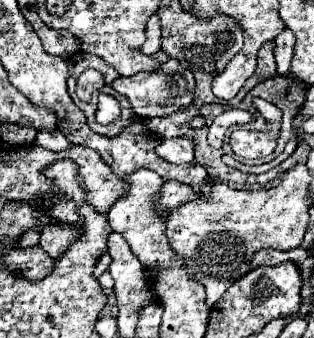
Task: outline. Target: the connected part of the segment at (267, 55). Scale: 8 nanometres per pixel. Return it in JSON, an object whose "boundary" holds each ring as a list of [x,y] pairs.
{"boundary":[[[267,42],[265,46],[260,48],[257,56],[257,72],[253,74],[253,78],[249,78],[249,80],[245,82],[245,86],[241,88],[241,92],[239,92],[231,102],[227,102],[227,104],[239,104],[239,102],[245,98],[245,94],[247,94],[253,86],[257,86],[259,82],[263,82],[263,80],[267,80],[267,78],[273,78],[273,76],[277,74],[277,72],[275,72],[273,48],[275,48],[273,42]]]}

